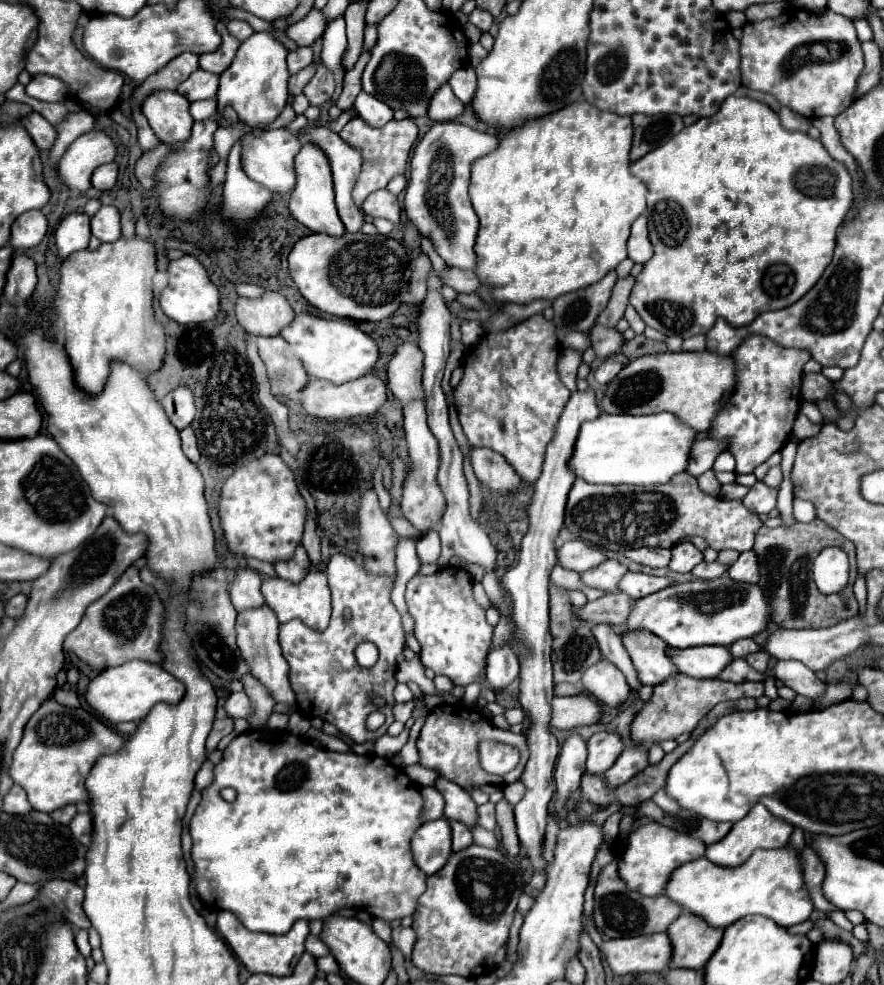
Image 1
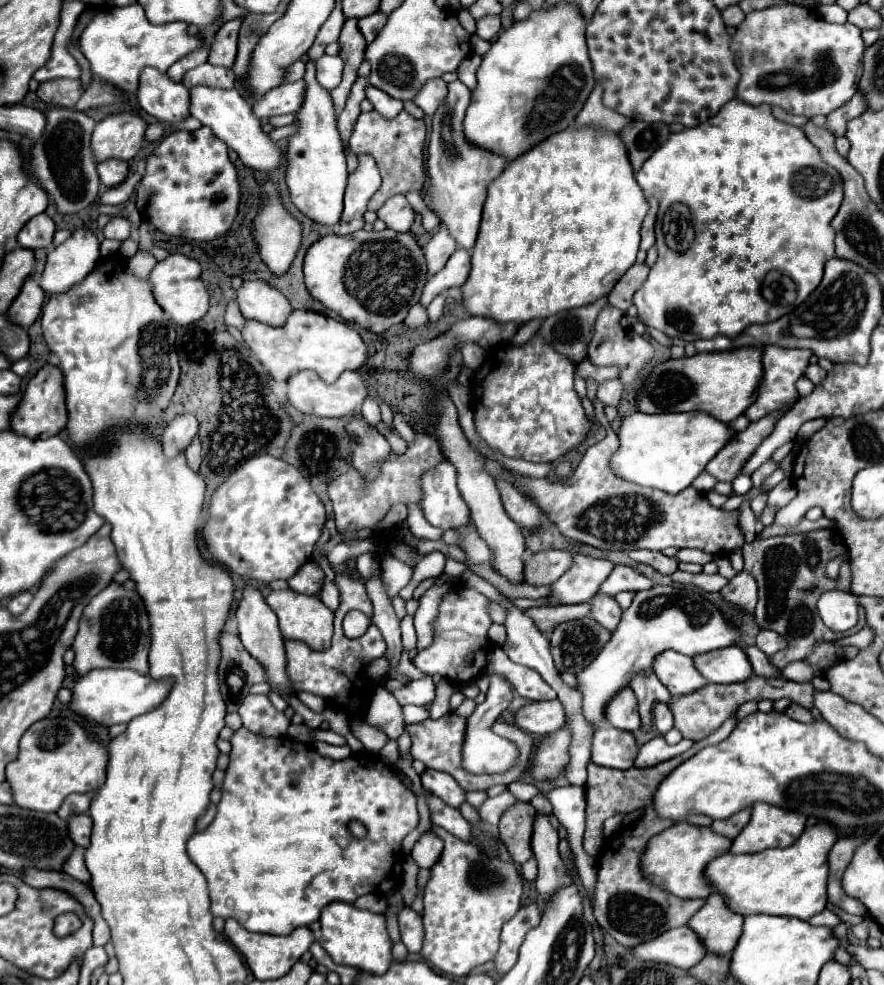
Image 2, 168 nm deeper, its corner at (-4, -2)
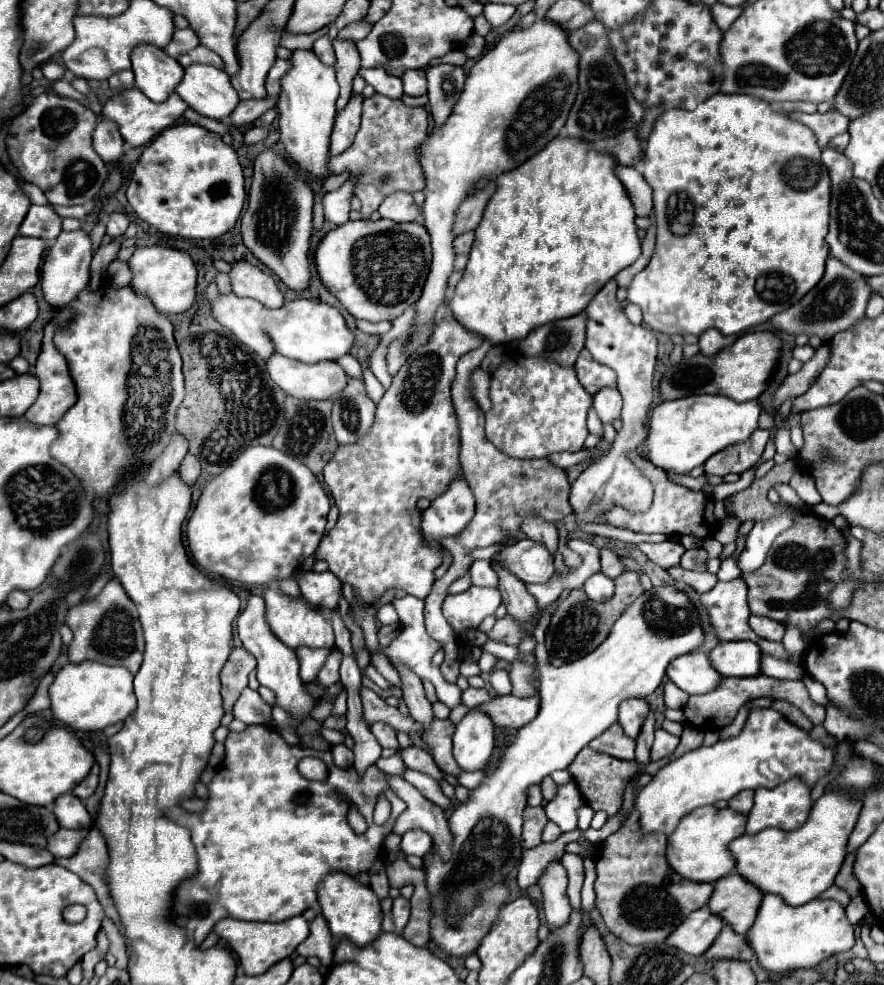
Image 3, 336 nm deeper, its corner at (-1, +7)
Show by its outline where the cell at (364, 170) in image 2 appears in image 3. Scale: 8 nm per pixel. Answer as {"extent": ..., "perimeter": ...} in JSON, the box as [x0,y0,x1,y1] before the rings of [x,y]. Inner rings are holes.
{"extent":[323,177,357,225],"perimeter":[[[349,177],[337,191],[327,193],[323,197],[323,207],[325,207],[325,219],[335,223],[335,225],[343,225],[349,221],[349,213],[351,213],[351,197],[355,195],[355,185],[357,179]]]}

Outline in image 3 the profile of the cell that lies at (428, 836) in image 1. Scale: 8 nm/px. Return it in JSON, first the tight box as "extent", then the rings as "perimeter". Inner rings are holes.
{"extent":[401,829,433,857],"perimeter":[[[413,829],[413,831],[407,831],[403,835],[403,841],[401,841],[401,849],[405,855],[417,855],[417,857],[425,857],[433,847],[433,839],[431,835],[427,835],[425,831],[419,831],[419,829]]]}

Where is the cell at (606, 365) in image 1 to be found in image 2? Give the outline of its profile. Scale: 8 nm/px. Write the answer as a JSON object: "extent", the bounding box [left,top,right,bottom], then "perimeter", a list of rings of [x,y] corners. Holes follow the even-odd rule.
{"extent":[596,380,622,408],"perimeter":[[[610,380],[610,382],[600,384],[596,396],[604,406],[614,406],[616,408],[620,404],[620,398],[622,398],[622,382],[620,380]]]}

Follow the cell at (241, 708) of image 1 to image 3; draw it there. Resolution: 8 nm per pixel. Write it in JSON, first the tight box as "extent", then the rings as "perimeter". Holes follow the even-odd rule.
{"extent":[233,687,271,725],"perimeter":[[[247,687],[233,707],[233,717],[247,725],[253,725],[253,723],[265,725],[271,721],[271,707],[261,699],[257,691]]]}

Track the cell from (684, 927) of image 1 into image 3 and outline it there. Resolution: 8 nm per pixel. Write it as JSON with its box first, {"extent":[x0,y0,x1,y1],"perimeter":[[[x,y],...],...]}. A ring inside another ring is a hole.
{"extent":[707,873,763,935],"perimeter":[[[729,873],[715,883],[715,891],[707,903],[713,915],[721,917],[735,933],[743,935],[753,925],[763,895],[743,881],[741,875]]]}

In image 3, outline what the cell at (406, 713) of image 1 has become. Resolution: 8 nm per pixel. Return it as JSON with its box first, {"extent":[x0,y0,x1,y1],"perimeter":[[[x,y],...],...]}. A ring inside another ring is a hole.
{"extent":[369,723,399,749],"perimeter":[[[373,723],[373,725],[369,725],[369,729],[373,731],[373,735],[377,737],[377,741],[379,741],[379,745],[381,747],[391,747],[391,749],[397,749],[399,745],[397,745],[397,731],[393,729],[393,727],[389,727],[387,723]]]}

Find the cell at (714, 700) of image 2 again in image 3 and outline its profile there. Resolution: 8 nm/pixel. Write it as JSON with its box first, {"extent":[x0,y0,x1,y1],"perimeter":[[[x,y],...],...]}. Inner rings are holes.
{"extent":[683,675,825,731],"perimeter":[[[755,675],[755,677],[723,677],[713,691],[703,693],[703,695],[691,695],[687,699],[685,707],[683,707],[683,715],[697,729],[717,731],[717,729],[723,729],[725,725],[729,725],[735,719],[735,715],[737,715],[737,711],[739,711],[739,707],[743,703],[747,703],[749,699],[759,699],[759,697],[785,699],[785,701],[797,705],[813,721],[813,725],[819,725],[825,719],[823,705],[817,705],[815,701],[811,701],[811,697],[809,697],[803,681],[799,681],[799,679],[797,681],[789,681],[789,679],[783,679],[781,681],[781,679],[773,679],[773,677],[767,677],[767,675]]]}

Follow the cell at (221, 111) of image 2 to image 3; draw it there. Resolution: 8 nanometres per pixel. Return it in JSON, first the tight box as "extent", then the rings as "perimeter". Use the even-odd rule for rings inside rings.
{"extent":[175,65,239,121],"perimeter":[[[191,65],[175,89],[177,95],[199,115],[215,121],[227,121],[239,103],[229,75],[211,65]]]}

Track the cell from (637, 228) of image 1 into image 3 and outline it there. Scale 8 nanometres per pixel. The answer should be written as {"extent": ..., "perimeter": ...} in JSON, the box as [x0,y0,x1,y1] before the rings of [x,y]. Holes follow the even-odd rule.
{"extent":[617,167,653,217],"perimeter":[[[617,167],[617,177],[621,179],[621,183],[625,185],[633,205],[635,205],[635,213],[637,217],[649,217],[653,213],[653,191],[647,185],[647,181],[643,179],[643,175],[635,169],[635,167]]]}

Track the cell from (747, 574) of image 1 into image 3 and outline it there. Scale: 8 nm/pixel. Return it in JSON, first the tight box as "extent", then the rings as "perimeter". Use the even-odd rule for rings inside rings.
{"extent":[701,579,787,660],"perimeter":[[[735,579],[735,581],[719,581],[711,591],[701,595],[701,601],[709,613],[709,619],[713,623],[715,633],[719,635],[721,641],[753,641],[758,644],[763,653],[773,655],[774,657],[787,660],[787,654],[781,642],[771,642],[757,637],[751,627],[749,627],[749,617],[751,617],[751,609],[749,609],[749,601],[747,601],[747,585],[743,579]]]}

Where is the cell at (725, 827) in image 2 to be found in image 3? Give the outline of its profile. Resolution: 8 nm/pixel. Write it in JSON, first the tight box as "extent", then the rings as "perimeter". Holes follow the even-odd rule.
{"extent":[729,791,753,815],"perimeter":[[[741,791],[739,795],[735,795],[735,799],[729,801],[729,809],[741,813],[741,815],[747,815],[753,807],[753,791]]]}

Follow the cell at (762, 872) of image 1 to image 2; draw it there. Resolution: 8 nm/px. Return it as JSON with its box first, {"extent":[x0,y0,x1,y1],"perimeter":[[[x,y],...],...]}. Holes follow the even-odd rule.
{"extent":[706,822,840,920],"perimeter":[[[818,822],[814,826],[808,826],[804,834],[788,848],[770,848],[758,854],[730,854],[730,852],[722,854],[708,864],[706,876],[710,878],[714,892],[724,894],[726,904],[736,914],[750,916],[752,914],[750,910],[774,910],[776,916],[792,916],[792,918],[808,920],[826,908],[826,876],[828,876],[826,856],[838,838],[840,834],[834,828],[834,824]]]}

